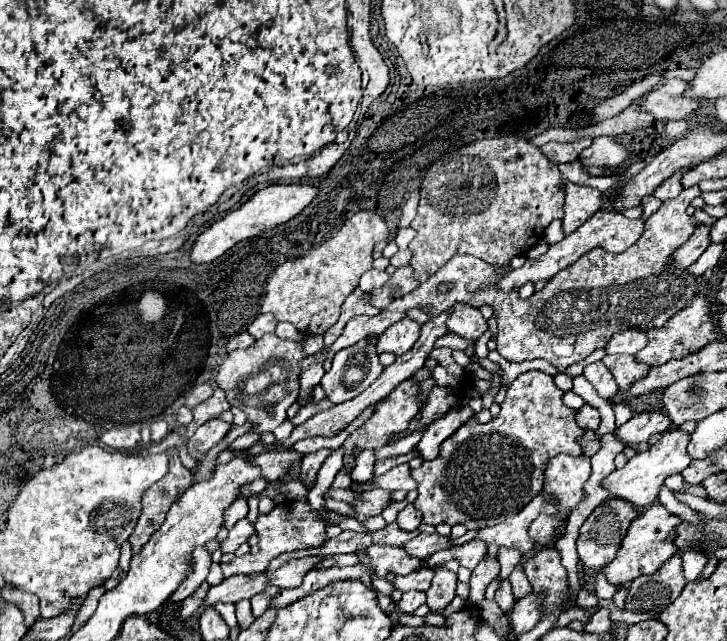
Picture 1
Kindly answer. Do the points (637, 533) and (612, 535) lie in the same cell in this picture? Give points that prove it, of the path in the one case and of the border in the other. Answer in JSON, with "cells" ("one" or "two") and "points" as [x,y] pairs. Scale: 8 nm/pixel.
{"cells":"two","points":[[601,570],[614,560],[632,520],[635,520],[639,513]]}

